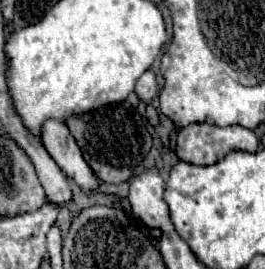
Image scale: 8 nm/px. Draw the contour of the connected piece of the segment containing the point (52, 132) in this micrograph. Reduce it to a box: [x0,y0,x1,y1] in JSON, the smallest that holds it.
[42,119,100,191]

